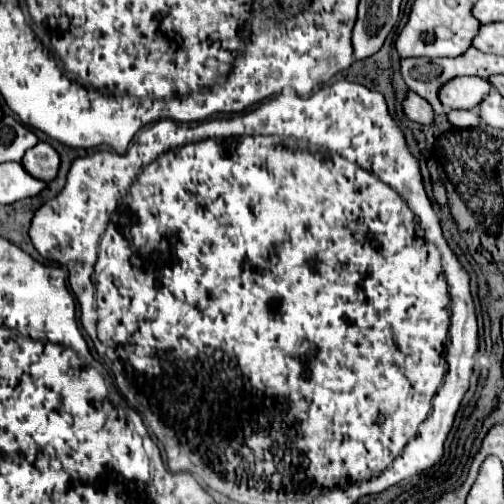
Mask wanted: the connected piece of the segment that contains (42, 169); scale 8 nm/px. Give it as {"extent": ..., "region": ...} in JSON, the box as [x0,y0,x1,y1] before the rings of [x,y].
{"extent":[21,141,59,183],"region":[[[39,141],[33,149],[29,149],[21,161],[21,165],[25,167],[25,171],[45,183],[53,181],[57,177],[59,171],[59,155],[57,151],[49,145]]]}

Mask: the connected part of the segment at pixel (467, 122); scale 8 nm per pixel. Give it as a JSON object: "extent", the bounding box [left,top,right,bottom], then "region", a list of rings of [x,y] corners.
{"extent":[447,111,479,127],"region":[[[449,111],[447,115],[447,121],[451,125],[457,125],[457,127],[475,127],[479,125],[479,115],[477,111]]]}

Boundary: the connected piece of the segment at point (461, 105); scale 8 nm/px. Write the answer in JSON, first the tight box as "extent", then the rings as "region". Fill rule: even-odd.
{"extent":[441,77,491,109],"region":[[[457,77],[441,87],[441,103],[447,109],[473,109],[491,91],[487,79],[481,77]]]}

